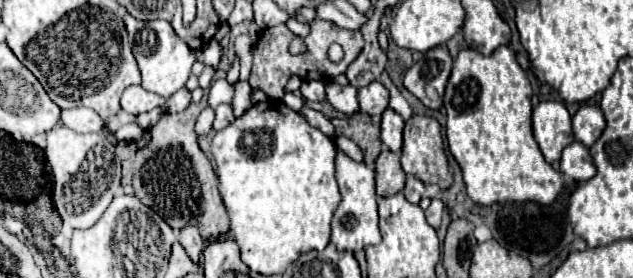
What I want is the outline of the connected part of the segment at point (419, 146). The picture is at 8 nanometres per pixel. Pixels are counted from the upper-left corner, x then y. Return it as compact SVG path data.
M414 115L406 121L404 127L404 147L402 147L402 169L418 177L424 183L436 183L440 189L448 189L452 185L452 175L448 171L448 159L444 151L444 141L440 135L440 123L434 117Z

